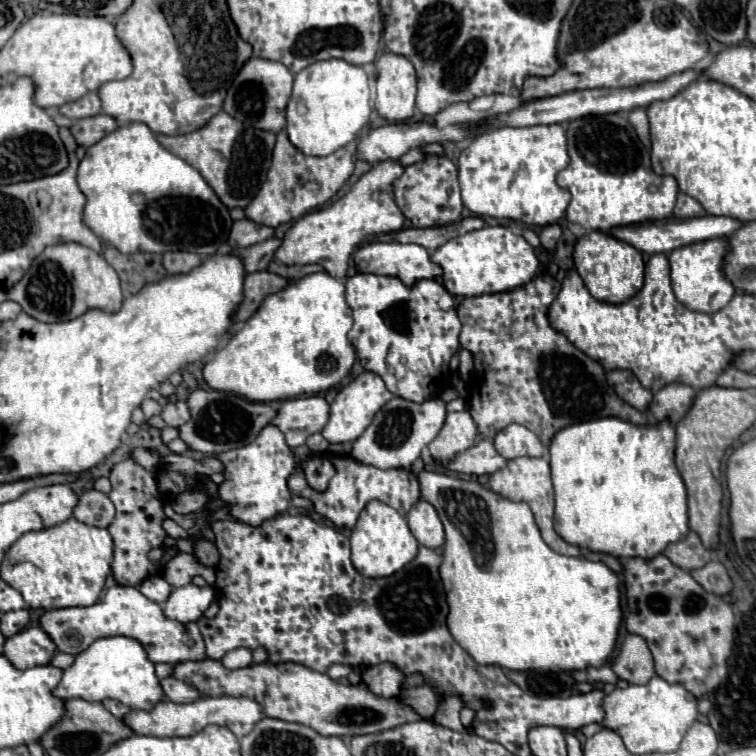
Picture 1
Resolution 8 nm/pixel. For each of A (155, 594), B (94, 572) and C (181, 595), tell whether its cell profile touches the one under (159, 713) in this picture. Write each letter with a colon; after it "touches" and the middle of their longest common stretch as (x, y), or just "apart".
A: apart
B: apart
C: apart

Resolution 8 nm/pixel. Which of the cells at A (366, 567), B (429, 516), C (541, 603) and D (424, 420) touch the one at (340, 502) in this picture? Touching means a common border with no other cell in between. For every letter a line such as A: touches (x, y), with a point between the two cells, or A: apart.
A: touches (379, 501)
B: touches (411, 507)
C: touches (419, 486)
D: touches (375, 466)

